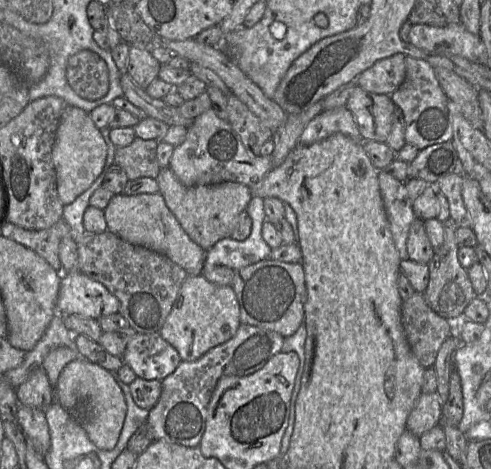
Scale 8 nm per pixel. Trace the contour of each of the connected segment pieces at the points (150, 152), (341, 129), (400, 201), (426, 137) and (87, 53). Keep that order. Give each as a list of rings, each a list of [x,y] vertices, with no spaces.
[[[135,139],[125,147],[117,147],[114,164],[120,166],[128,180],[142,177],[157,178],[160,166],[157,159],[157,140]]]
[[[343,106],[324,110],[312,119],[300,136],[299,145],[311,145],[335,133],[341,133],[355,141],[364,142],[352,113],[346,106]]]
[[[379,171],[378,181],[394,244],[401,260],[406,260],[408,234],[416,219],[413,200],[408,194],[406,184],[388,172]]]
[[[406,56],[405,79],[390,97],[403,116],[406,144],[422,150],[452,140],[453,129],[447,106],[448,99],[439,85],[433,67],[428,62]]]
[[[90,50],[79,51],[69,58],[66,77],[75,93],[86,100],[98,100],[109,90],[107,65]]]

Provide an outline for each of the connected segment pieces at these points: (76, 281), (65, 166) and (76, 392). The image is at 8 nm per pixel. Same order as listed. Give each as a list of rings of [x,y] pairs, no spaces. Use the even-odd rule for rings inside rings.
[[[81,271],[63,272],[56,301],[61,315],[99,320],[119,311],[118,299],[100,282]]]
[[[68,105],[56,131],[52,161],[56,174],[56,189],[63,205],[72,203],[98,178],[107,158],[107,145],[100,129],[84,110]]]
[[[76,359],[61,370],[54,400],[77,420],[89,440],[101,450],[110,450],[116,445],[126,416],[127,405],[122,389],[112,373],[88,359]]]

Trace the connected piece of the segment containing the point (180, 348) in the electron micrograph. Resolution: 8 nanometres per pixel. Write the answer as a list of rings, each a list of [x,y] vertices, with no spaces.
[[[200,274],[200,275],[196,275],[196,276],[189,275],[184,280],[184,282],[182,283],[182,285],[179,289],[177,298],[172,306],[172,309],[171,309],[169,315],[167,316],[164,324],[162,325],[159,333],[165,341],[167,341],[169,344],[171,344],[177,350],[182,361],[194,361],[194,360],[197,360],[198,358],[200,358],[209,349],[214,348],[220,344],[228,341],[229,339],[231,339],[236,334],[236,331],[238,330],[239,326],[240,326],[240,306],[239,306],[239,302],[237,300],[237,297],[233,290],[232,285],[218,285],[215,283],[211,283],[203,275]]]

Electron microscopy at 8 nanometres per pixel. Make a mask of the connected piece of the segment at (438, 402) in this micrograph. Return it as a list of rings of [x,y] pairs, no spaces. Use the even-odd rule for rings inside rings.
[[[437,392],[422,393],[411,411],[406,429],[417,437],[440,425],[442,400]]]

